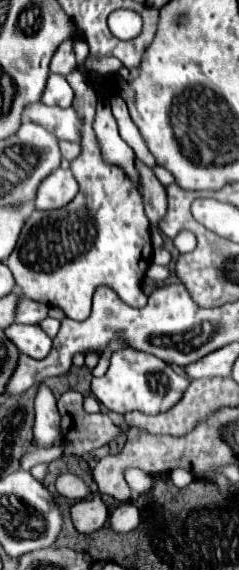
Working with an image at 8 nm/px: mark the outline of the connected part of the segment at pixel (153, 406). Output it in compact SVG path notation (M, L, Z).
M124 348L112 354L110 368L102 378L92 378L92 392L108 410L116 414L126 412L142 412L142 414L160 414L170 410L186 392L190 380L186 376L178 376L166 362L160 358L134 350Z

